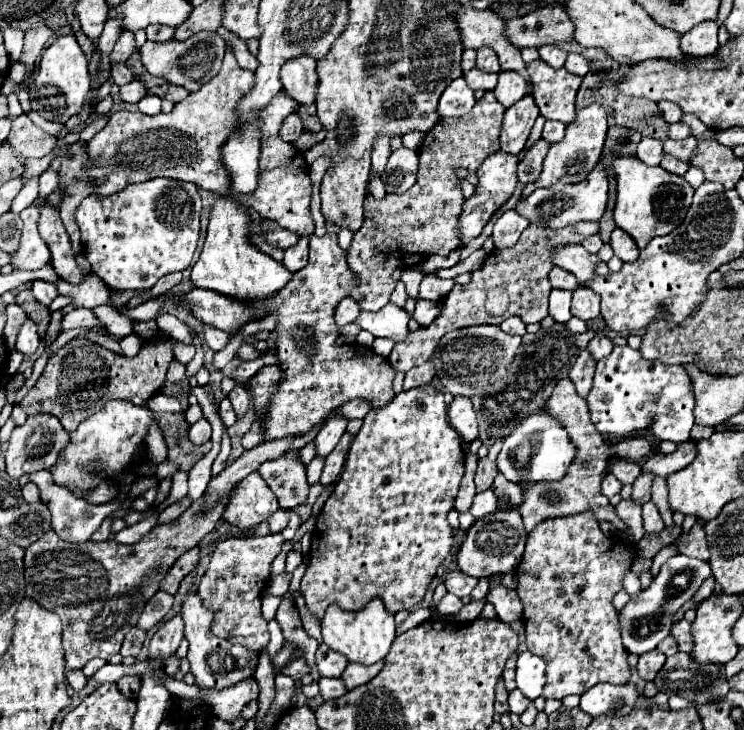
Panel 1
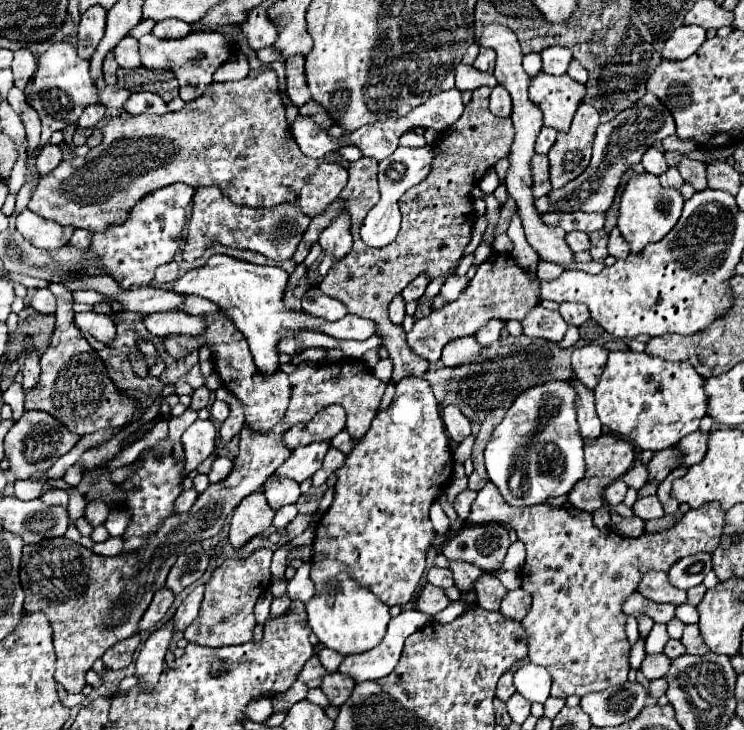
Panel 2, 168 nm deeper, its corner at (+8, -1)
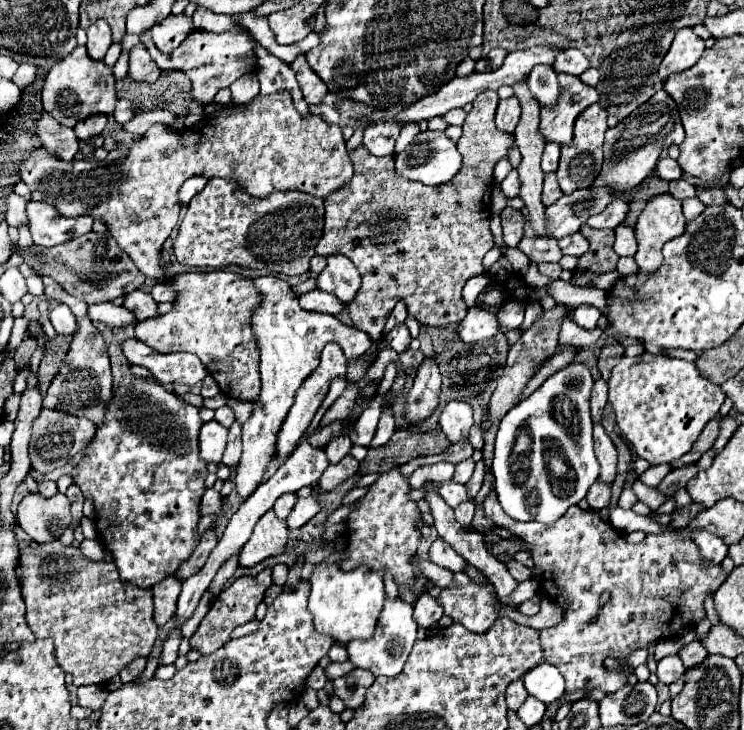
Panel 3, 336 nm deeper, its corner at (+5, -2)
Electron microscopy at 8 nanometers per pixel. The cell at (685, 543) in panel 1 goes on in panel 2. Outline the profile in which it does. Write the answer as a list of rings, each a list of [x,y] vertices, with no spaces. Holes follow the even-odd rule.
[[[488,481],[480,491],[472,505],[472,515],[466,523],[506,523],[516,533],[518,539],[526,545],[526,563],[520,569],[522,589],[532,595],[532,607],[526,617],[520,621],[522,629],[526,631],[528,641],[528,657],[532,663],[546,667],[552,677],[552,697],[566,699],[570,695],[586,695],[590,691],[602,691],[612,685],[620,685],[628,679],[628,651],[630,643],[626,639],[624,623],[626,615],[622,613],[620,605],[628,599],[642,575],[648,569],[668,571],[676,559],[686,555],[694,555],[700,551],[712,553],[718,547],[722,527],[724,527],[724,511],[718,503],[706,503],[698,509],[690,509],[672,529],[662,533],[644,533],[636,539],[620,537],[618,533],[598,531],[592,523],[592,515],[584,511],[568,511],[564,507],[552,505],[532,505],[532,507],[512,507],[504,501],[498,487]]]

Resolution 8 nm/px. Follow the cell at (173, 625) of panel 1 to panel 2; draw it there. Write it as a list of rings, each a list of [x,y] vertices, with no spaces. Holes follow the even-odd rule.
[[[198,585],[182,603],[180,607],[176,609],[174,617],[172,617],[172,629],[174,631],[184,631],[198,615],[198,607],[200,607],[200,601],[202,601],[202,595],[204,595],[204,587]]]

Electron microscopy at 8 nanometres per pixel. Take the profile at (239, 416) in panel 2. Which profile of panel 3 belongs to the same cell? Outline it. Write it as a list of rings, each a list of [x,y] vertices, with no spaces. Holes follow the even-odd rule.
[[[235,422],[231,428],[229,428],[229,444],[225,448],[225,454],[223,454],[223,464],[237,470],[239,466],[239,460],[241,460],[241,424]]]

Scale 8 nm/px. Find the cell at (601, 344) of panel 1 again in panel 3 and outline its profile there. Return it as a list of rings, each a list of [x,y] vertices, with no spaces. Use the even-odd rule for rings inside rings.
[[[599,378],[595,382],[593,394],[591,394],[591,416],[593,416],[593,422],[601,422],[605,404],[607,404],[607,382]]]

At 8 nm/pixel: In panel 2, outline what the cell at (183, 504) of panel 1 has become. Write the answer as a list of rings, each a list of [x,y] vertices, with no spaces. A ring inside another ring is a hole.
[[[194,489],[182,491],[182,493],[178,495],[178,499],[174,501],[174,511],[176,511],[176,513],[184,513],[184,511],[188,511],[188,509],[194,505],[196,495],[198,495],[198,493],[196,493]]]

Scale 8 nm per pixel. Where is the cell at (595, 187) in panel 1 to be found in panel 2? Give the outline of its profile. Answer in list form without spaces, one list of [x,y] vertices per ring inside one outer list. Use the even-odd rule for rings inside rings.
[[[646,93],[640,101],[636,101],[630,109],[616,115],[612,121],[598,125],[594,147],[592,147],[592,161],[586,167],[586,171],[566,183],[560,189],[552,189],[546,197],[550,199],[550,211],[554,213],[572,213],[572,211],[584,211],[584,213],[604,213],[616,195],[616,189],[620,185],[620,177],[628,167],[640,161],[640,155],[652,145],[648,139],[664,139],[676,131],[672,113],[656,99],[656,95]]]

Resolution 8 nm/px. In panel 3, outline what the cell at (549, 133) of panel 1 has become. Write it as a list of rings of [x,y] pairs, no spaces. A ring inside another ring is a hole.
[[[547,144],[545,152],[543,152],[543,162],[541,162],[541,170],[545,174],[551,174],[557,170],[559,164],[559,144]]]

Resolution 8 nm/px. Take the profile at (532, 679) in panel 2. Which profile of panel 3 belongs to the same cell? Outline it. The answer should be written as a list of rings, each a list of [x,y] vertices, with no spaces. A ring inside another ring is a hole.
[[[547,662],[529,670],[523,680],[525,680],[527,692],[545,704],[559,700],[565,692],[565,678],[561,676],[561,672],[555,666],[547,664]]]

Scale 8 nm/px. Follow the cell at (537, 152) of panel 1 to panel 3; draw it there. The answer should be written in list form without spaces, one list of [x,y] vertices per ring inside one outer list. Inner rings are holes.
[[[555,174],[545,176],[545,182],[543,182],[543,196],[541,196],[543,204],[545,204],[545,206],[551,206],[551,204],[555,204],[561,196],[563,196],[563,192],[561,192],[561,188],[559,188],[559,184],[557,184]]]

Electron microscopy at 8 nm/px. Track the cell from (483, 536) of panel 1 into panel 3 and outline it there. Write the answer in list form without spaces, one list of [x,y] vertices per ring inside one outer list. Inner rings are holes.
[[[509,562],[507,564],[507,568],[509,568],[509,572],[511,572],[511,576],[517,580],[517,582],[525,582],[525,580],[529,580],[533,574],[531,574],[531,570],[529,568],[525,568],[523,564],[519,564],[519,562]]]

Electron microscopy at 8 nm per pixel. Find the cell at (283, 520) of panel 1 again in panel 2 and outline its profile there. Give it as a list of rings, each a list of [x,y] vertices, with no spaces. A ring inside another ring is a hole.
[[[286,505],[286,507],[282,507],[282,509],[276,511],[276,515],[274,515],[274,519],[272,519],[272,525],[274,525],[276,529],[284,529],[284,527],[296,517],[296,513],[298,513],[296,505]]]

